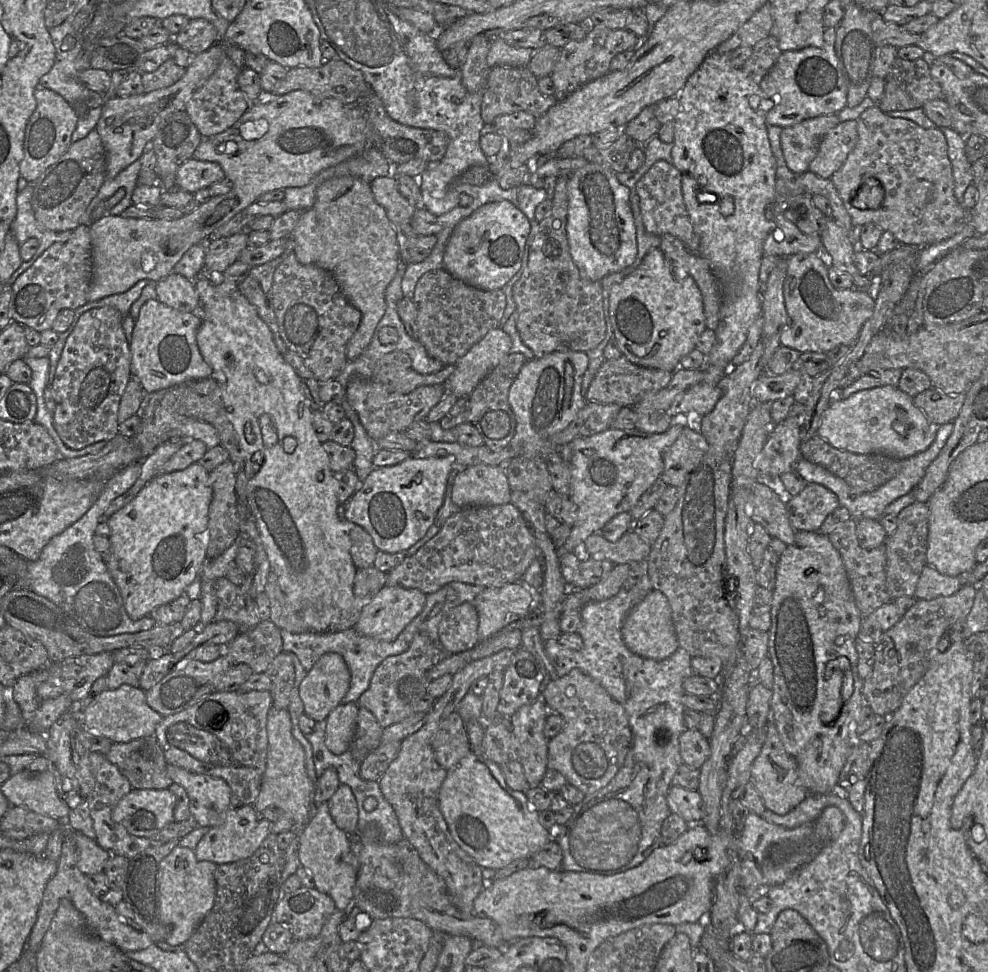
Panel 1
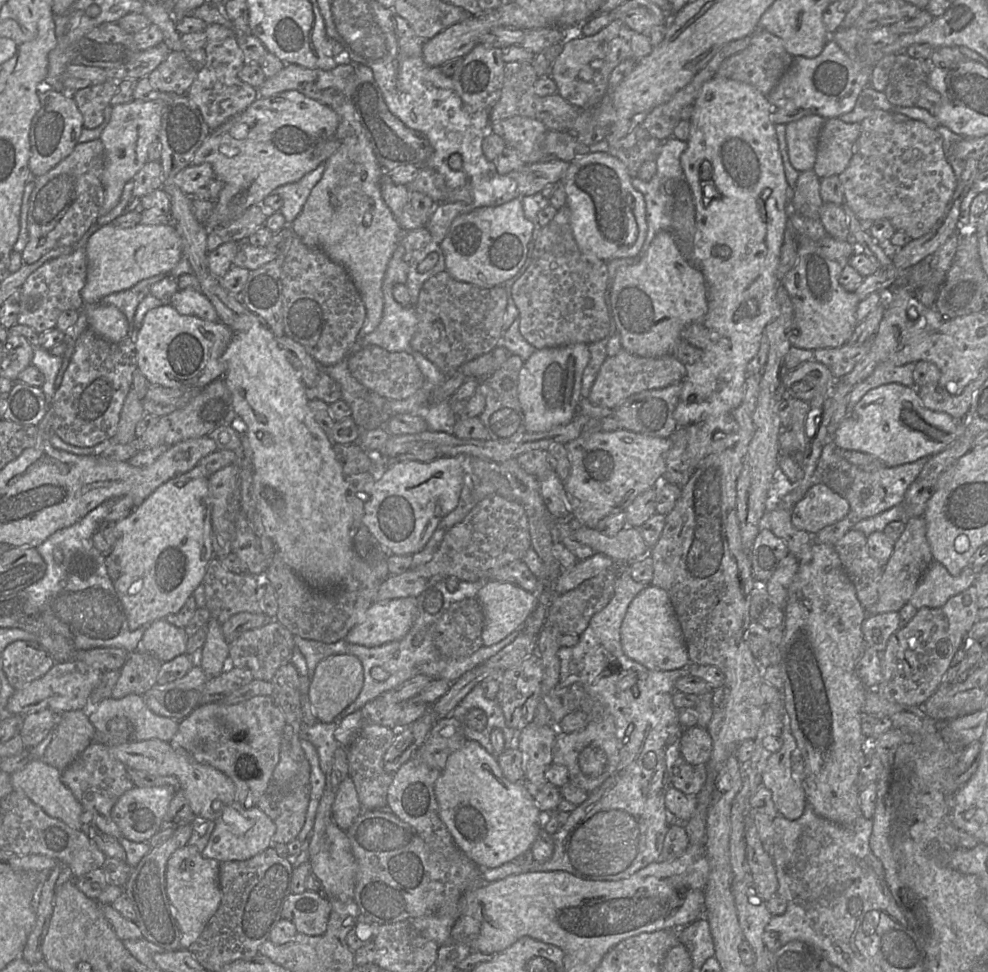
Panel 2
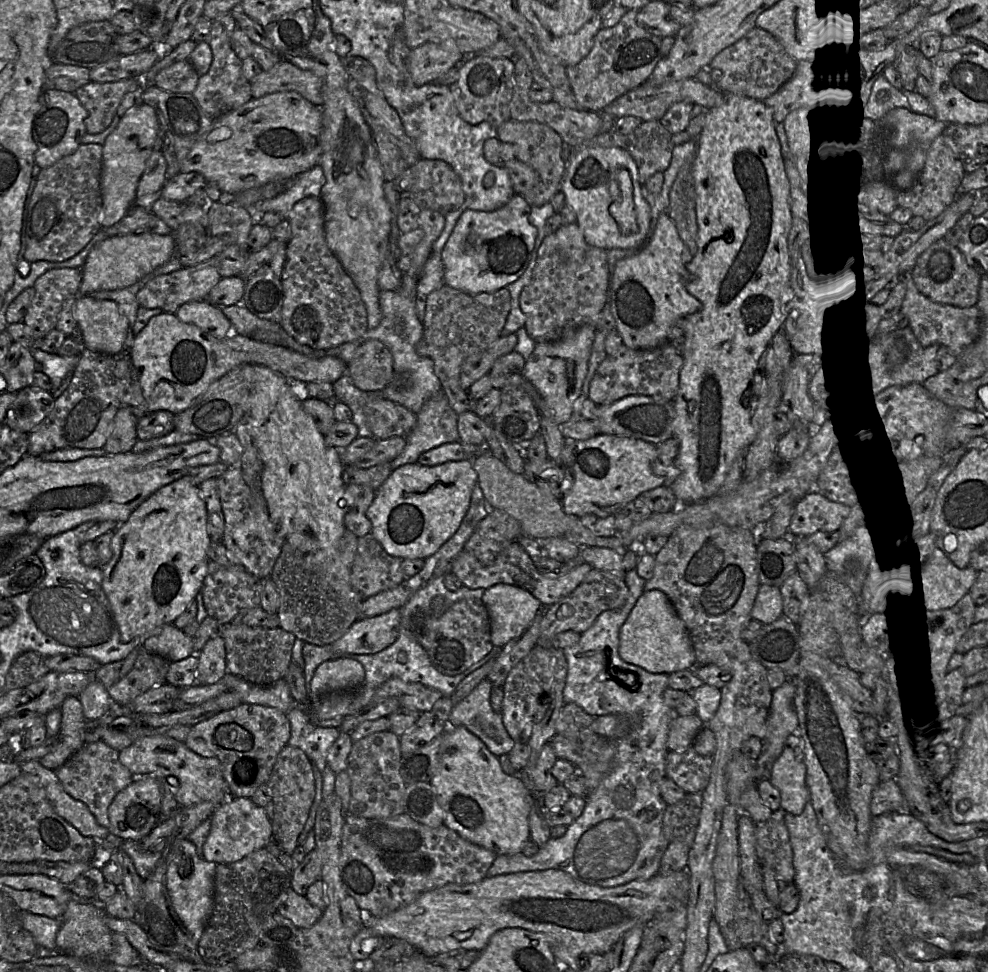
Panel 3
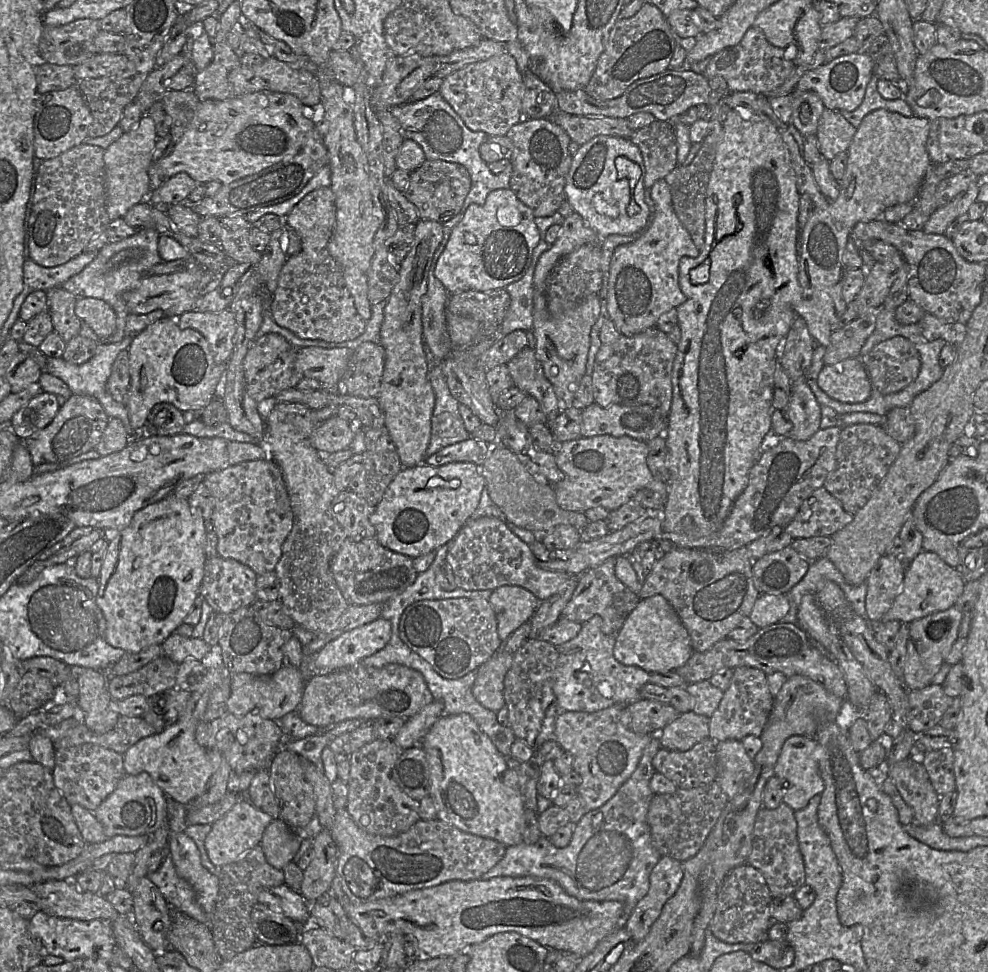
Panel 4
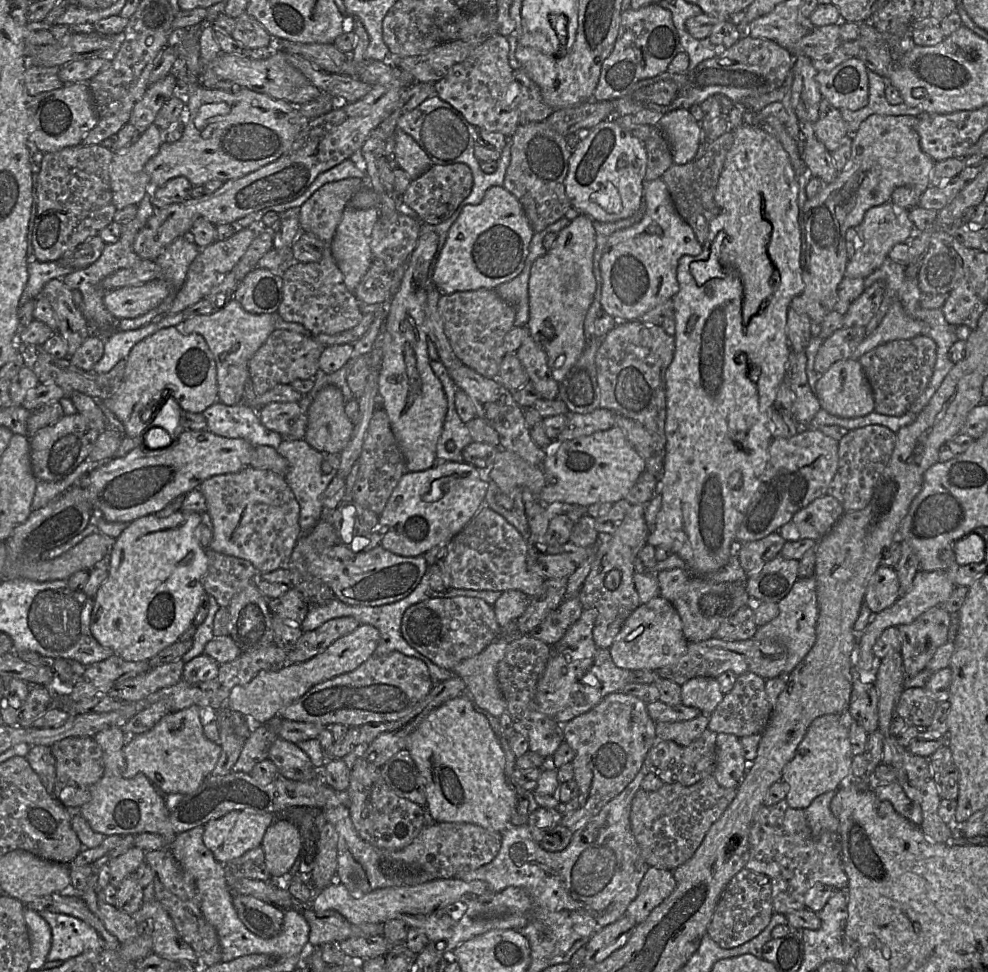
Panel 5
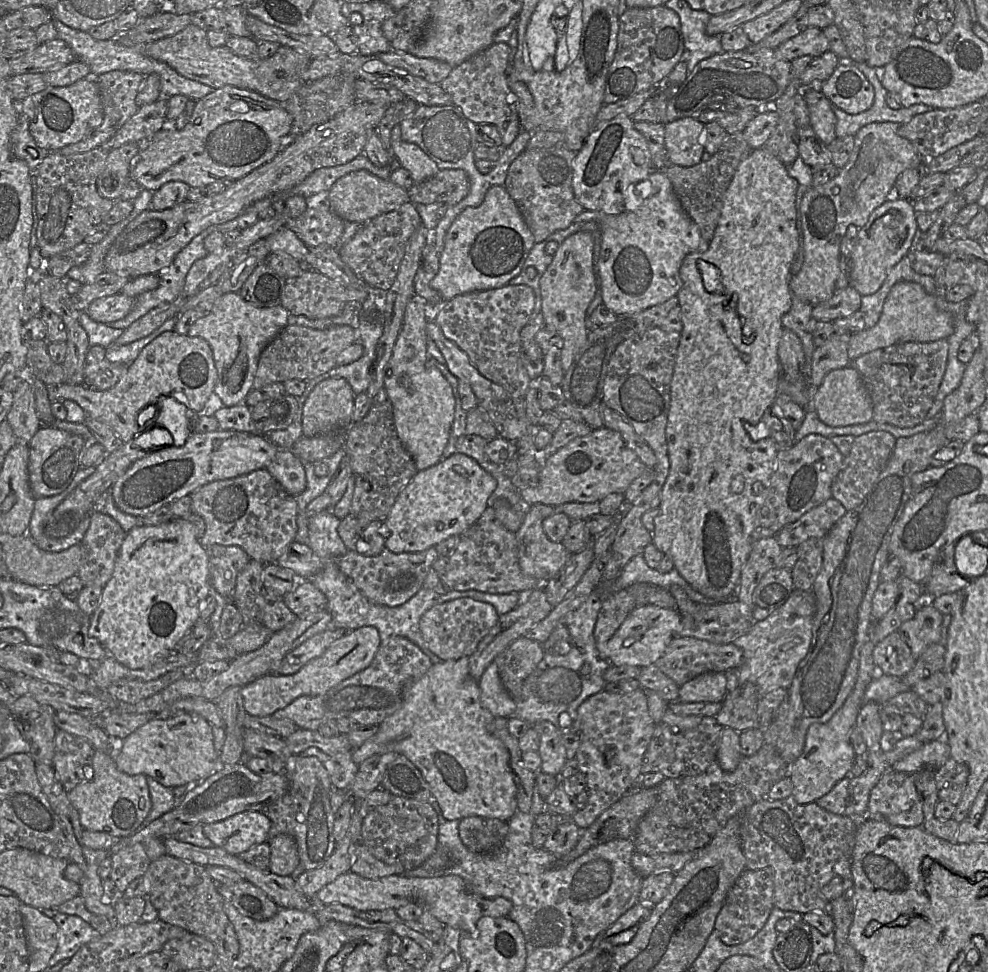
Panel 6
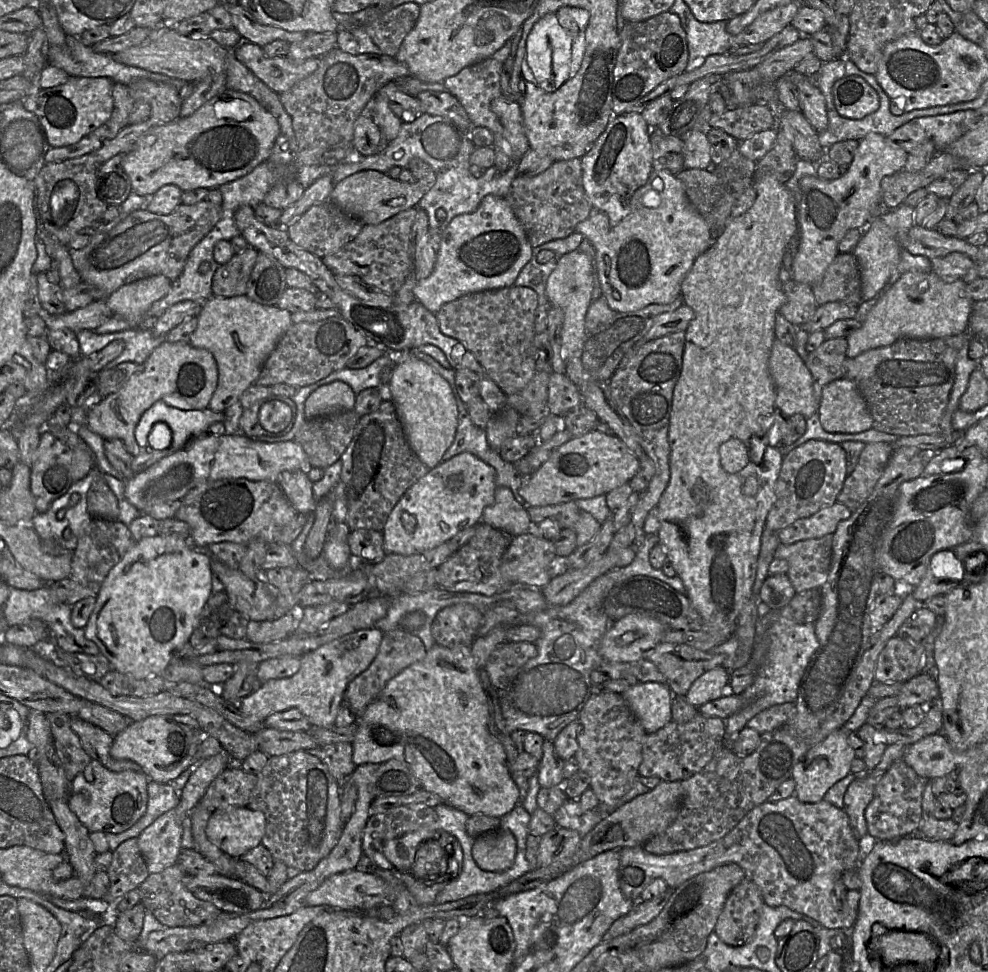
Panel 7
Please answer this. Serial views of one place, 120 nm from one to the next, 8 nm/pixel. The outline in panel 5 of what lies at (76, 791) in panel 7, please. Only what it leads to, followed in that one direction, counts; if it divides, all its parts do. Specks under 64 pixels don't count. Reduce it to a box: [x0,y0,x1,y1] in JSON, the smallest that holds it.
[79,726,176,844]

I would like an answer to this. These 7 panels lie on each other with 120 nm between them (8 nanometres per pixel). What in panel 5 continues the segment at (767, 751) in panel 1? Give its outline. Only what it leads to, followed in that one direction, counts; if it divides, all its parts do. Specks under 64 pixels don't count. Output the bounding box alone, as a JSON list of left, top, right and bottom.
[782,714,852,809]

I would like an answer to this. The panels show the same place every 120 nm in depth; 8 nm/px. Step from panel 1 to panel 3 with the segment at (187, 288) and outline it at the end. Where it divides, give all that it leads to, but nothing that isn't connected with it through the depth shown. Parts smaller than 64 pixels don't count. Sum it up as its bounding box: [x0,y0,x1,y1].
[176,301,234,339]

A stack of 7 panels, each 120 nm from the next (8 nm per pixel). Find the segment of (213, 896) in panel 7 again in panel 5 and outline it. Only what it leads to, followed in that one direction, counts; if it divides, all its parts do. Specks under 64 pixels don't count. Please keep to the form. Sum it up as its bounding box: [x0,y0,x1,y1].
[232,894,284,939]

